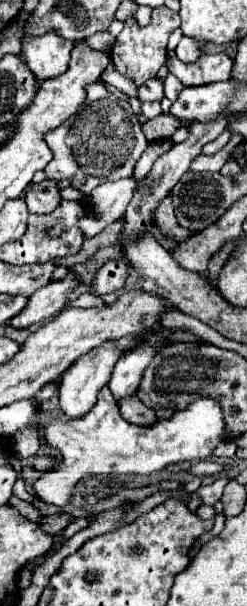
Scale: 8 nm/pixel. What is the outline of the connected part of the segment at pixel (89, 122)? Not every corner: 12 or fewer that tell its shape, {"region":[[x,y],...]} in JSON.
{"region":[[102,82],[46,136],[44,172],[90,194],[130,176],[148,142]]}

